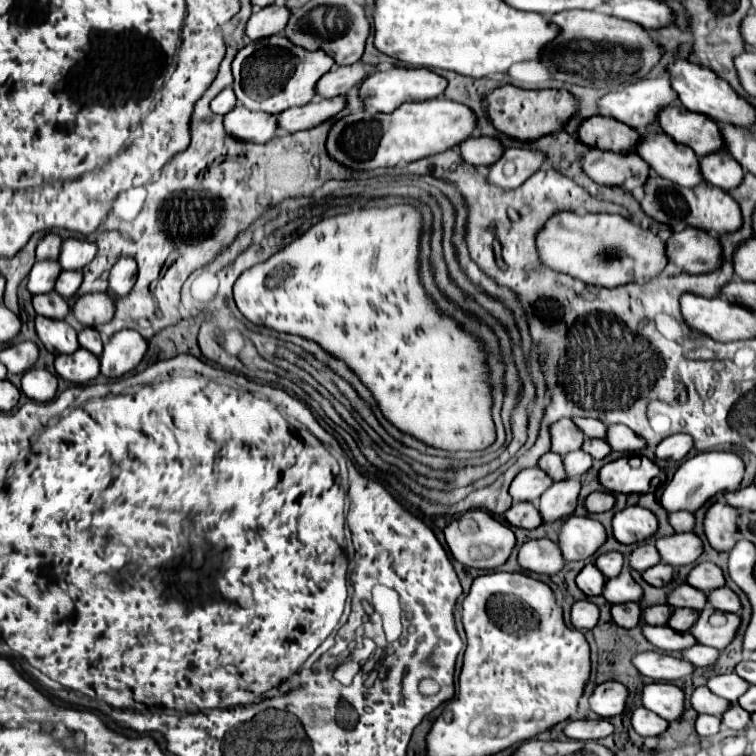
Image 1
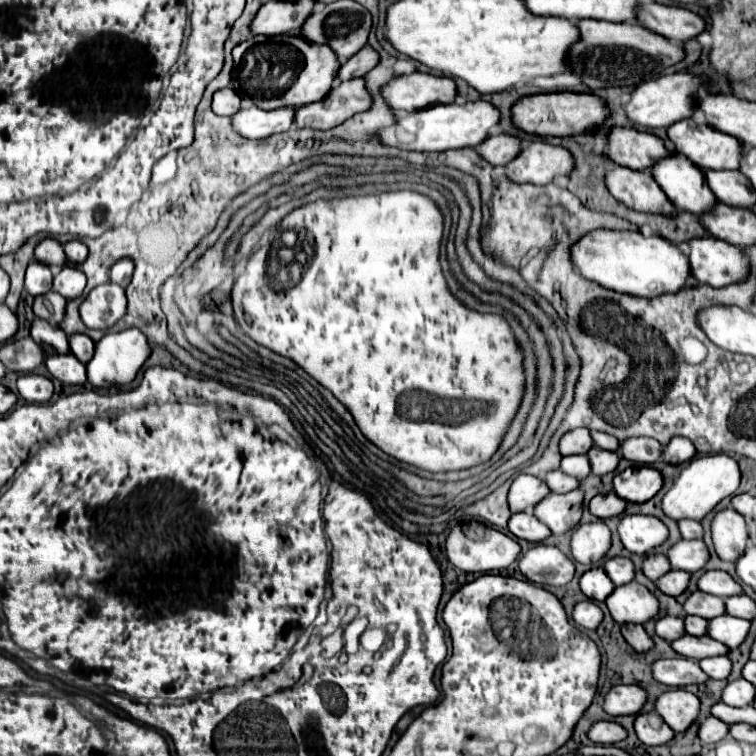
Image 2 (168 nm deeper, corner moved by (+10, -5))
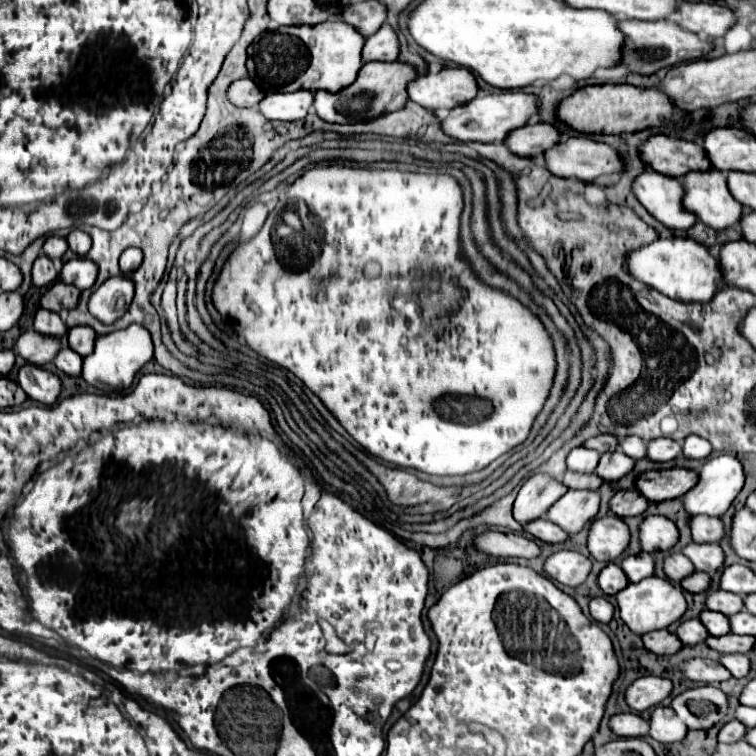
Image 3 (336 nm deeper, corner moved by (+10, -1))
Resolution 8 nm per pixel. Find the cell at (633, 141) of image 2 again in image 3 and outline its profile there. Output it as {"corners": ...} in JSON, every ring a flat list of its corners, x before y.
{"corners":[[651,135,639,147,639,159,651,167,653,171,667,175,667,177,683,177,689,171,705,171,711,169,709,159,701,145,675,139,669,135]]}

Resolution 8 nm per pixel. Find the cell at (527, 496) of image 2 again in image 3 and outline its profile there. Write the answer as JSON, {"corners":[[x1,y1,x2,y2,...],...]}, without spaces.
{"corners":[[537,473,523,481,517,499,513,503,513,517,523,525,527,521,545,517,545,511,565,495,565,485,549,475]]}

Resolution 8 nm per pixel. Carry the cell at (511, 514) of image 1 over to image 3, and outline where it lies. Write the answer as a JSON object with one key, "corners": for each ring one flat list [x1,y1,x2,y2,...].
{"corners":[[535,519,533,523,525,523,523,529,545,543,559,543,559,541,567,539,567,533,561,531,561,527,557,527,555,523,547,521,547,519]]}

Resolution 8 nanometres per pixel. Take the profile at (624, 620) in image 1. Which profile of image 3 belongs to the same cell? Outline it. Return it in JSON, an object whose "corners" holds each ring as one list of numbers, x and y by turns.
{"corners":[[667,629,649,631,649,633,641,635,641,641,643,641,645,649,655,655,673,655,681,649,681,641,677,639,677,635,669,633]]}

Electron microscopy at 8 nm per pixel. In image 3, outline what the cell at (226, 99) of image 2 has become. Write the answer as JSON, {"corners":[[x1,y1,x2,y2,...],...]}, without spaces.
{"corners":[[237,79,227,89,227,99,235,107,257,107,257,103,265,95,259,91,259,87,253,83,253,79]]}

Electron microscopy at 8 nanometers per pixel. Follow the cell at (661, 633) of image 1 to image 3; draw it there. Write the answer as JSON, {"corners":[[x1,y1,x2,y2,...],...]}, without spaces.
{"corners":[[727,633,727,635,721,635,721,637,707,637,703,641,709,649,715,649,719,653,749,653,753,643,755,643,755,637,741,637,741,635,733,635,733,633]]}

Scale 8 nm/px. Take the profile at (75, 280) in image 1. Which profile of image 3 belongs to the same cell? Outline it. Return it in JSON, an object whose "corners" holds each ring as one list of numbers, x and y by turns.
{"corners":[[81,257,67,261,61,269,61,275,59,275,59,279,63,283,69,283,73,287,81,287,81,291,93,287,95,277,97,277,95,263,89,259,81,259]]}

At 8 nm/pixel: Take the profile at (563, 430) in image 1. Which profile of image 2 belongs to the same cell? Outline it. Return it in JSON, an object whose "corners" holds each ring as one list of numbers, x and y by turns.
{"corners":[[577,429,563,435,559,449,561,449,561,455,573,455,573,453,587,453,593,445,595,443,589,429]]}

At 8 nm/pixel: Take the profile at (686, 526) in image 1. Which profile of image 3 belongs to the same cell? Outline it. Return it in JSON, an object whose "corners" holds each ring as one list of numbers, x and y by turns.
{"corners":[[695,515,689,519,689,527,695,543,717,543,723,537,723,523,719,517]]}

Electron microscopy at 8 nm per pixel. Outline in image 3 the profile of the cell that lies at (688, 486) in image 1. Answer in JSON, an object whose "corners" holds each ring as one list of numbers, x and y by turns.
{"corners":[[727,453,711,455,697,469,697,483,695,483,695,487,687,495,681,495,683,509,689,515,701,515,701,513,705,513,705,515,719,517,719,515,723,515,729,509,729,505,733,503,733,499,741,491,743,481,745,481,745,475,743,475,743,467,741,467,741,463,739,463,737,457,727,455]]}

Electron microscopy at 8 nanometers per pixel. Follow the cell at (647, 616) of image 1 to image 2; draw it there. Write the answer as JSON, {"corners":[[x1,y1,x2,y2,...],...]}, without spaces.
{"corners":[[661,617,655,625,655,631,659,637,667,641,675,641,685,635,685,623,681,617]]}

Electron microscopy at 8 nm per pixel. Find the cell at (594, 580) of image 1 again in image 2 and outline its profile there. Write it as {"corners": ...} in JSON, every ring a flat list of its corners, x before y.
{"corners":[[595,567,581,577,581,589,589,599,605,601,611,595,611,591,615,589,615,585,611,583,611,579,603,567]]}

